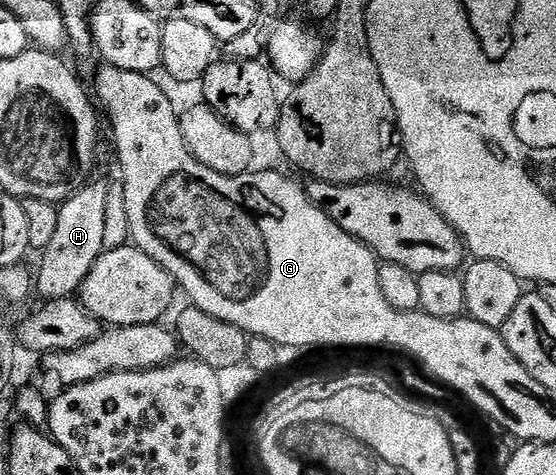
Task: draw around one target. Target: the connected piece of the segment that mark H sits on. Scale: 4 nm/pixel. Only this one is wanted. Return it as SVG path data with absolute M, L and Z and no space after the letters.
M94 179L86 183L84 188L80 188L75 195L68 200L60 201L57 213L59 222L55 225L55 235L51 237L51 243L46 248L40 249L41 265L35 268L35 292L41 295L42 301L47 300L67 300L76 297L81 290L81 283L91 272L91 266L101 257L102 252L106 251L104 246L104 226L107 219L107 194L109 185L105 180Z

